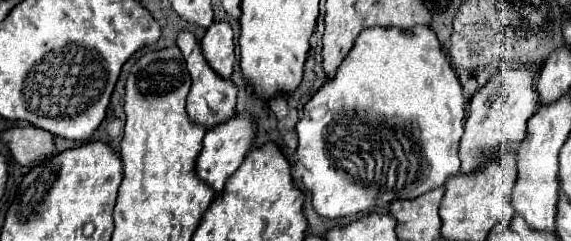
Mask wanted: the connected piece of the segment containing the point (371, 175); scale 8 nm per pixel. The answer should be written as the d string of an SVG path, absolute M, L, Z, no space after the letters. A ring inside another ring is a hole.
M371 27L363 29L359 37L355 39L355 47L347 53L343 63L337 67L335 77L327 79L319 91L313 93L313 97L307 101L303 107L303 117L297 123L297 135L299 135L299 145L297 145L297 157L303 165L303 183L313 195L313 207L319 215L337 219L337 217L347 217L347 215L363 215L365 211L373 211L377 207L389 205L393 199L415 199L431 189L437 189L445 185L449 175L459 173L461 161L459 161L459 141L463 135L463 125L465 125L465 97L461 89L461 81L455 75L451 63L447 61L447 55L441 49L441 43L437 35L433 33L431 27L415 27L411 31L403 31L397 27Z

